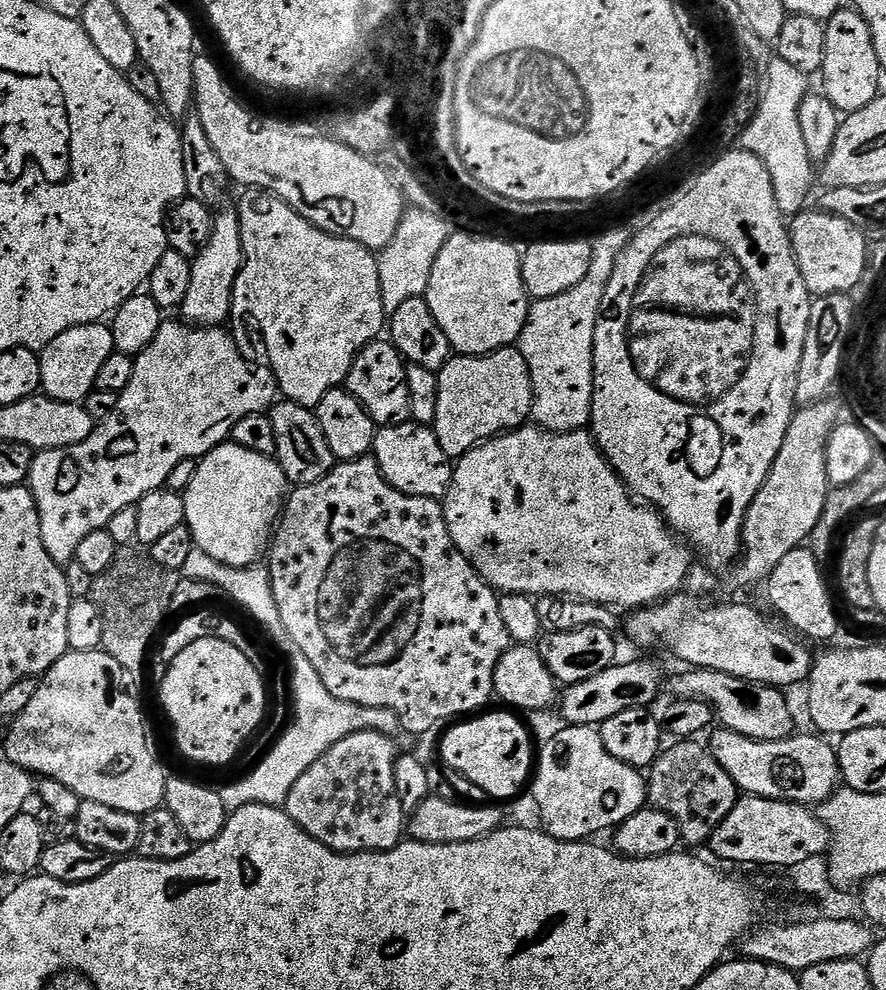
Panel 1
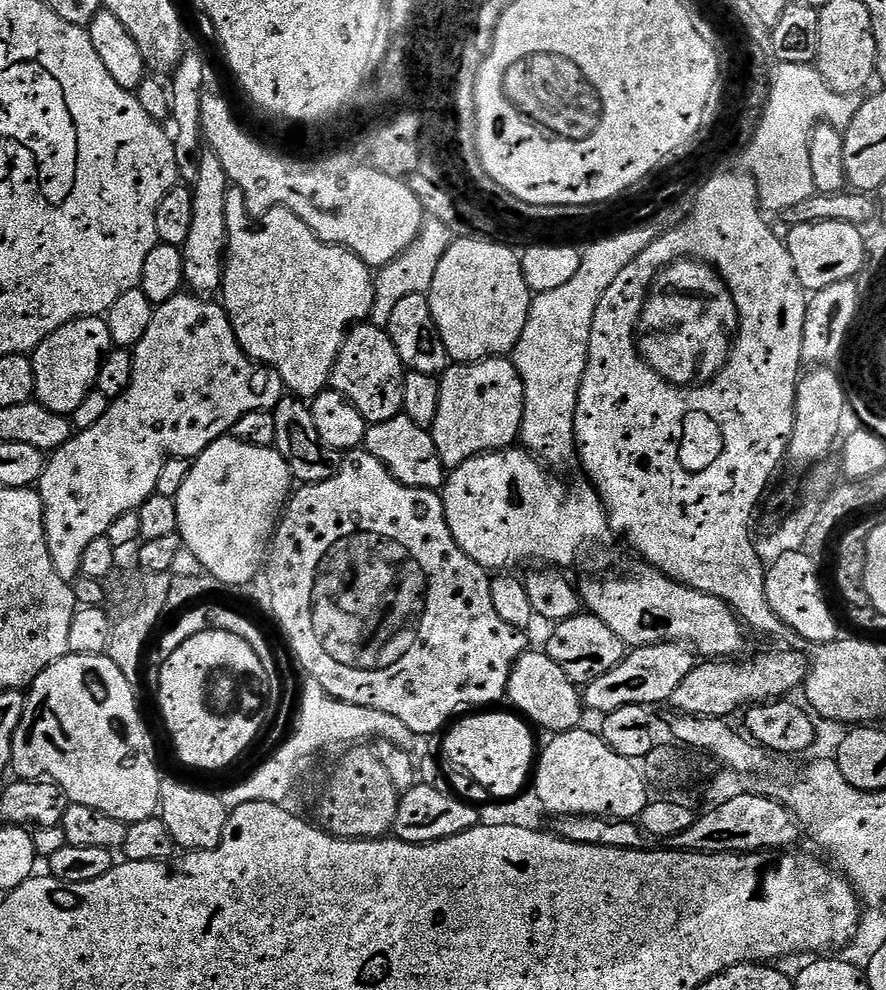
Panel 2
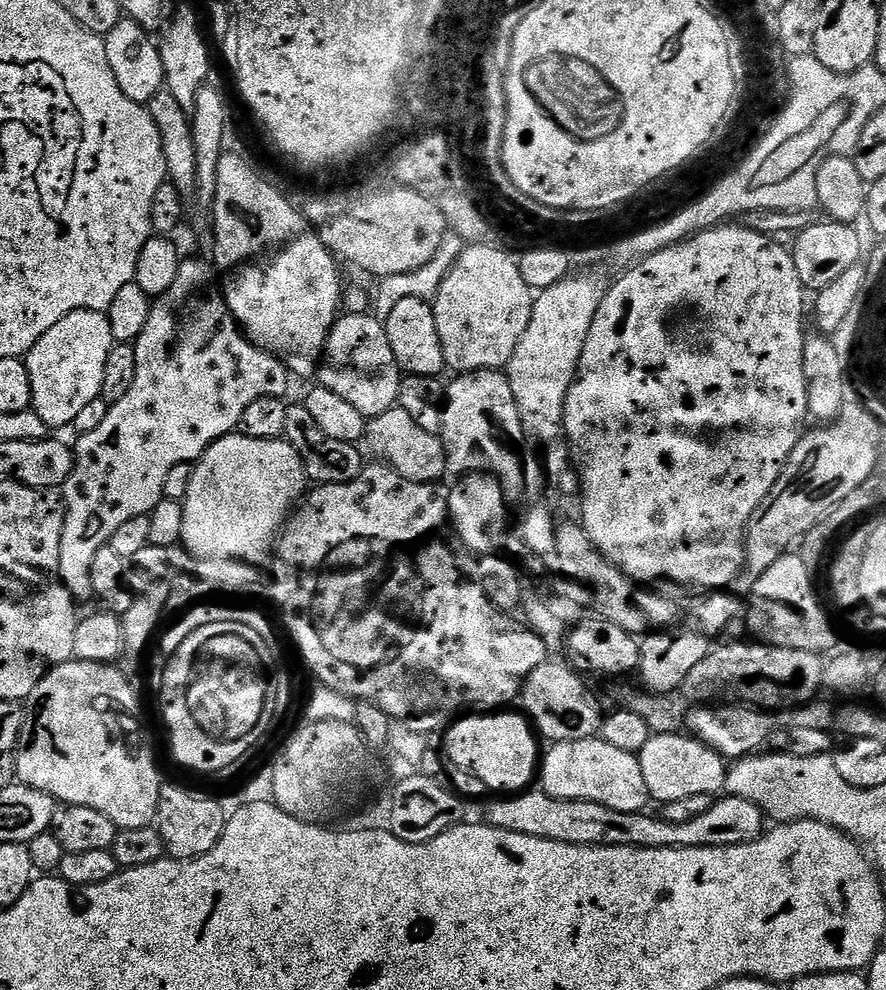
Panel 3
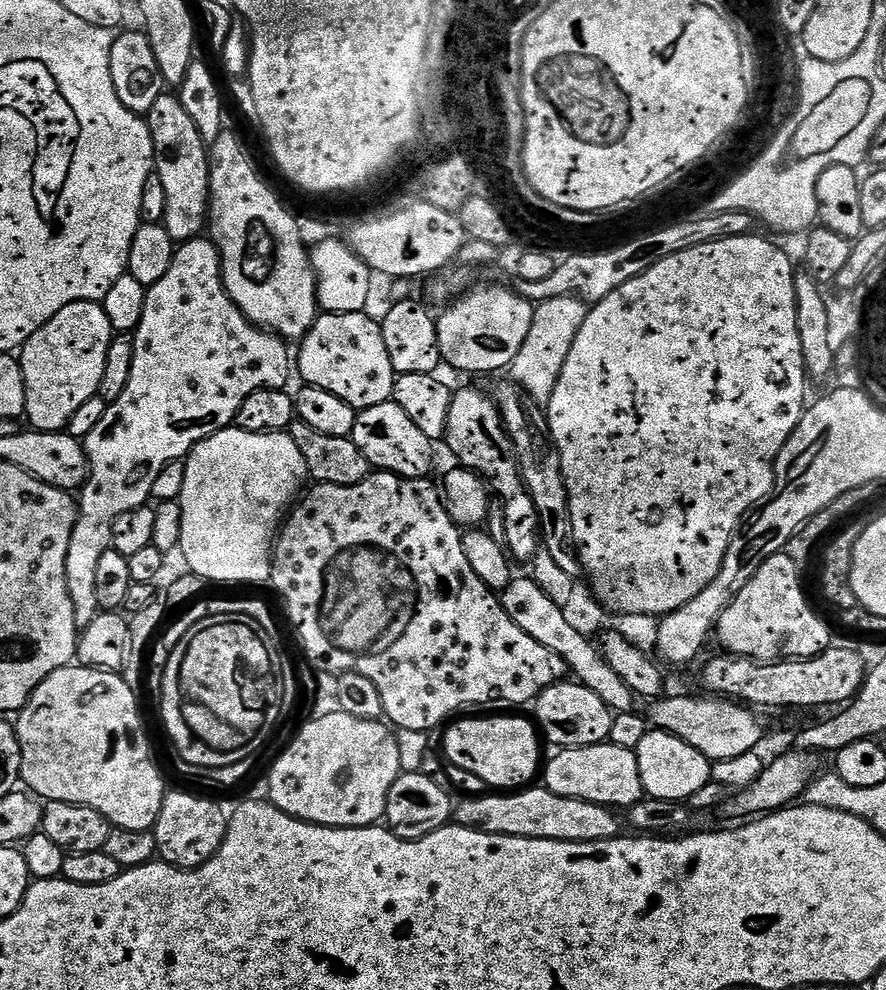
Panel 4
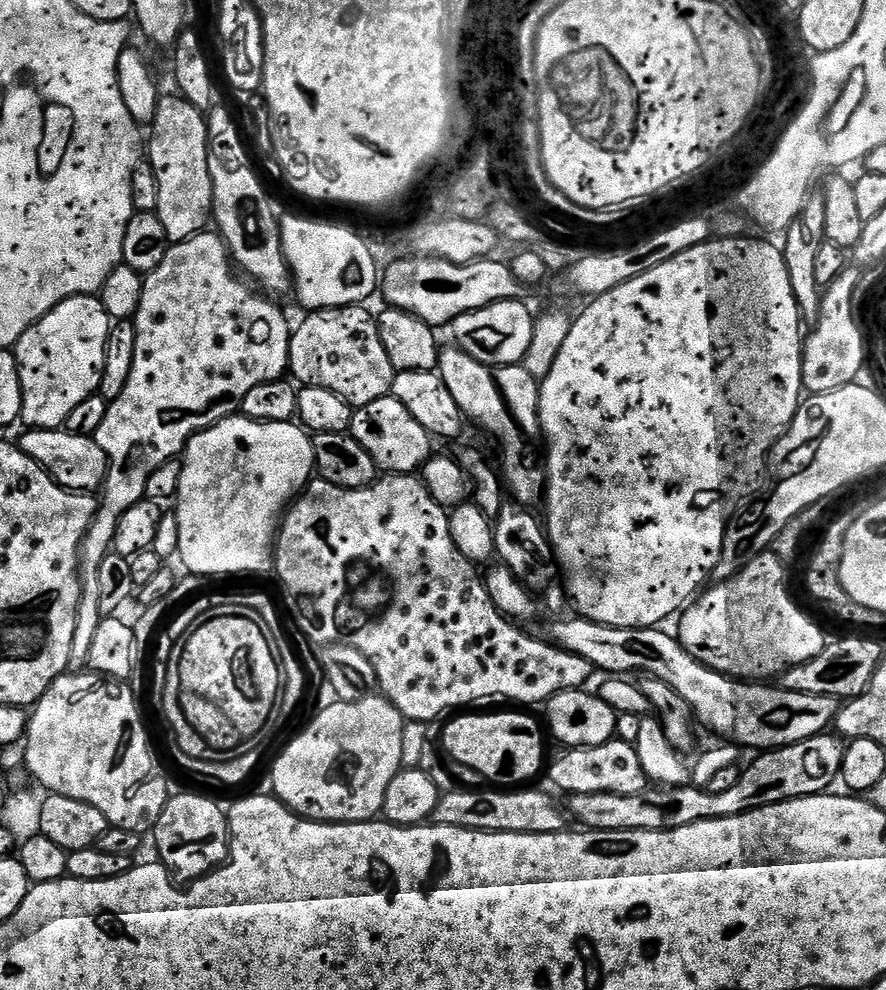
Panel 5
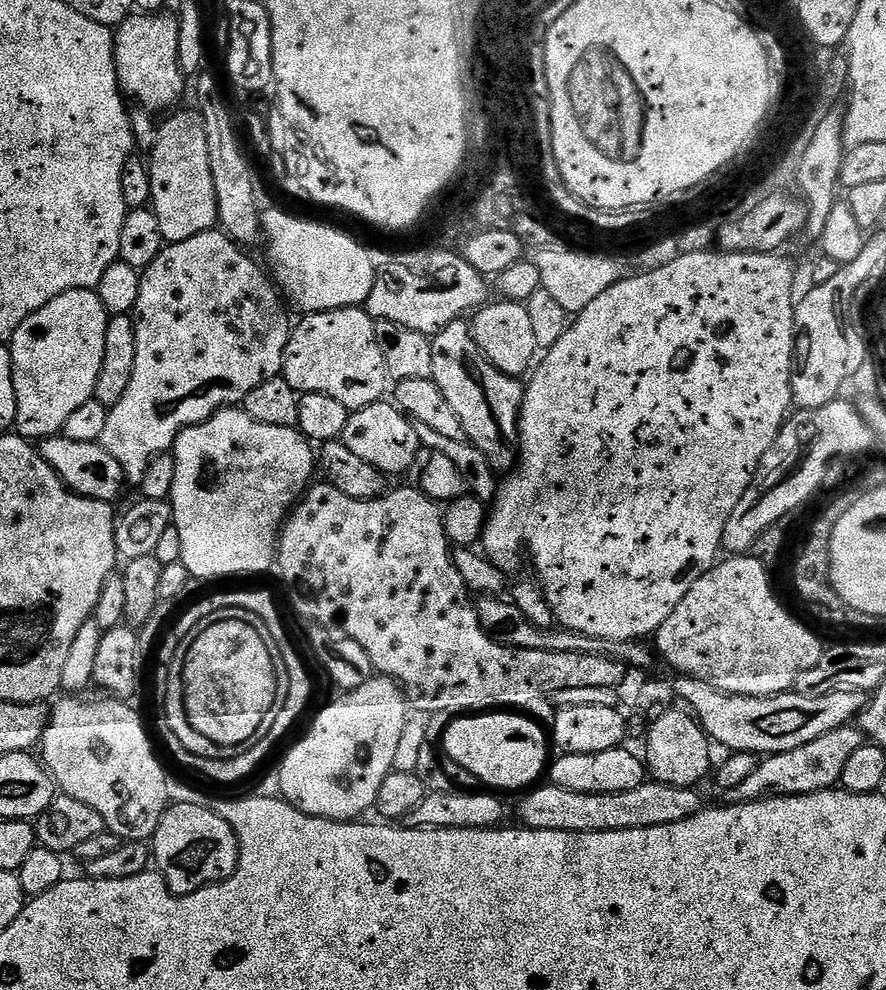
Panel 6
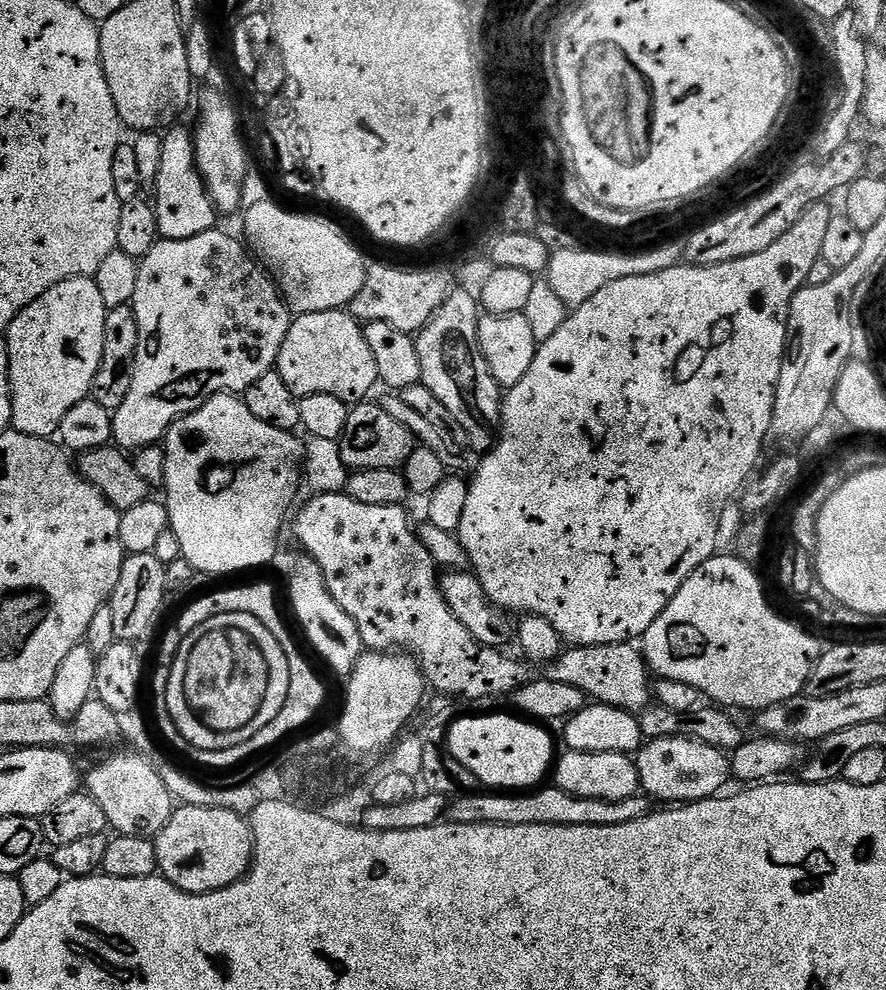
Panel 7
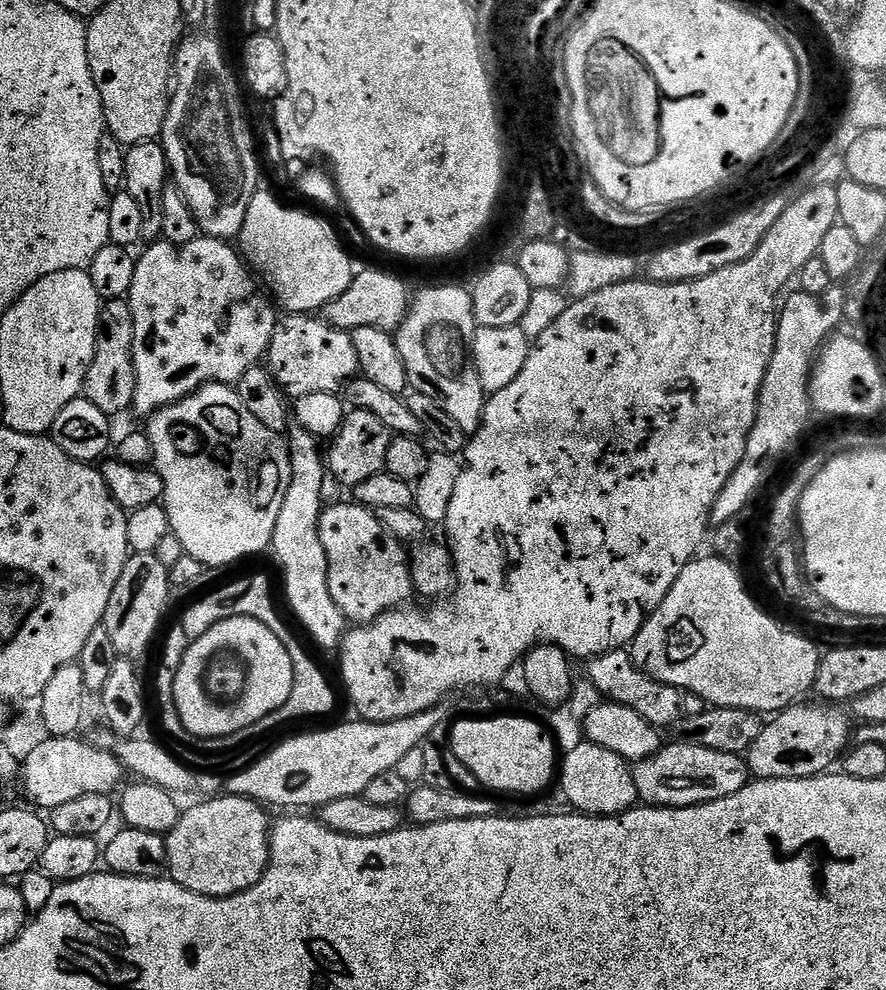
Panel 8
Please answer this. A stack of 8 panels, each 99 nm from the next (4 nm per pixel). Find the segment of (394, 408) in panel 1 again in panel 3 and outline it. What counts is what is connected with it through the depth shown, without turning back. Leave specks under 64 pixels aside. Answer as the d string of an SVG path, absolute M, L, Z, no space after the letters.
M362 312L344 314L330 330L318 365L318 384L326 390L334 390L358 414L366 418L386 414L386 410L397 407L400 399L402 373L390 350L390 338L386 338L383 323L375 315Z

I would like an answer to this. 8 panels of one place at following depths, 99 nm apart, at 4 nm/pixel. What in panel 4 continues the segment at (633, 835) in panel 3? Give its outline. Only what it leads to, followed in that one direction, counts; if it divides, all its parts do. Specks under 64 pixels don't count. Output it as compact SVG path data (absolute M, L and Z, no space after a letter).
M528 786L511 794L481 794L461 801L454 808L454 820L459 827L499 836L558 842L598 842L612 840L622 832L620 820L616 817L619 815L613 809L604 804L559 796L543 786Z

